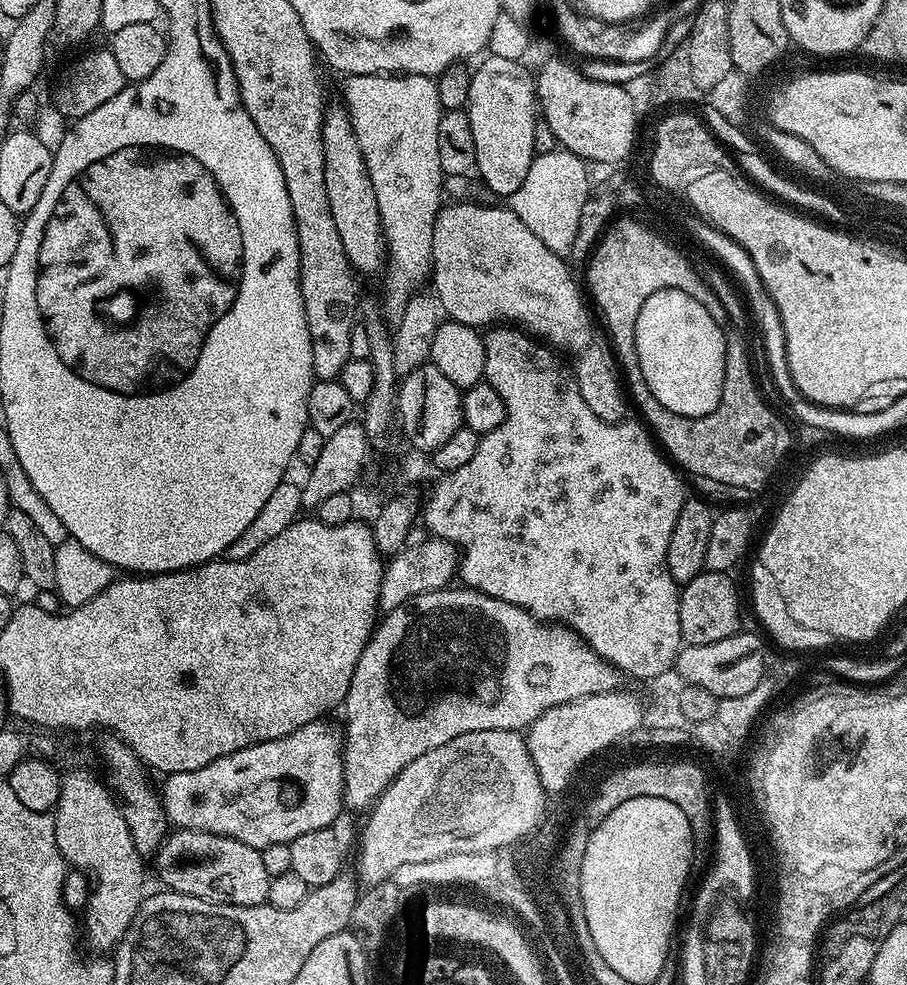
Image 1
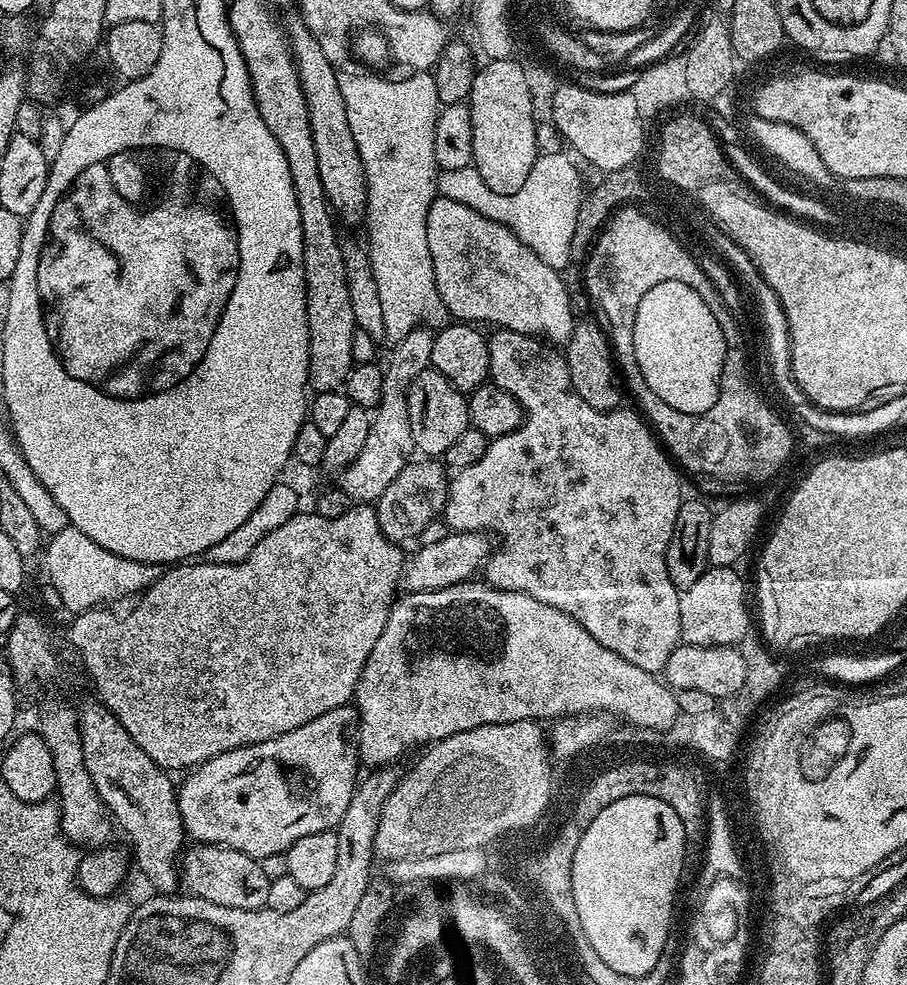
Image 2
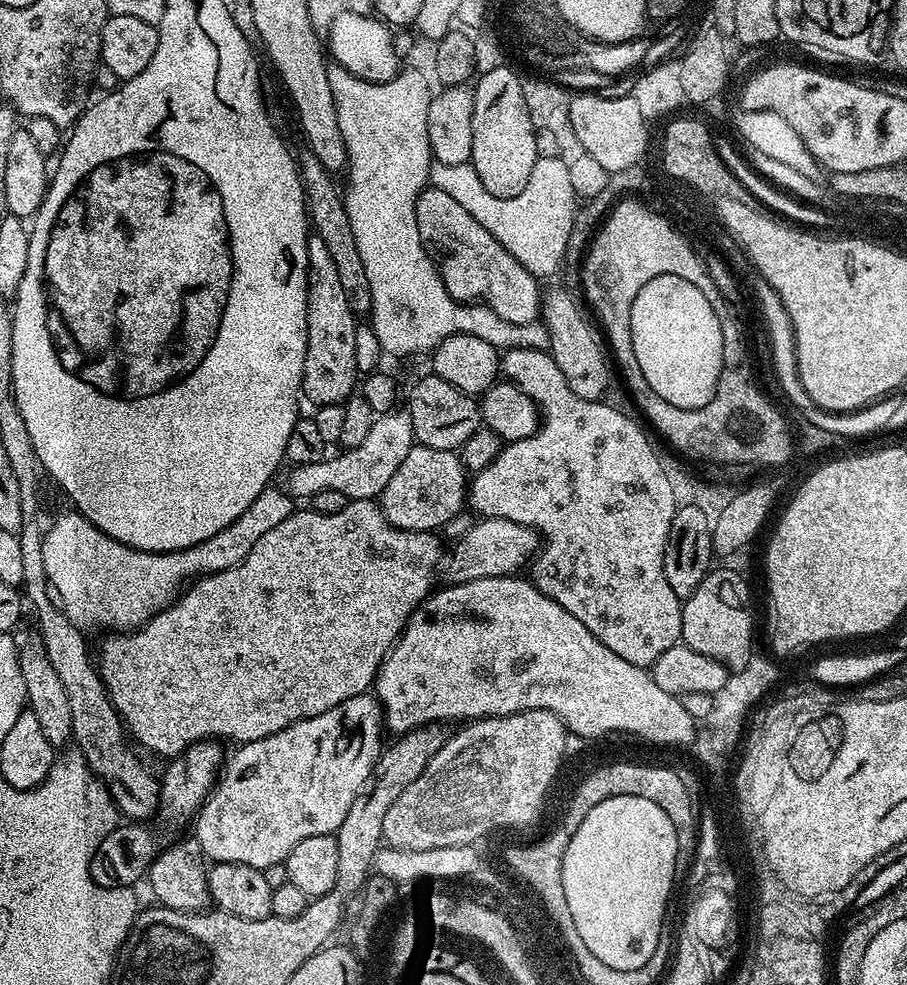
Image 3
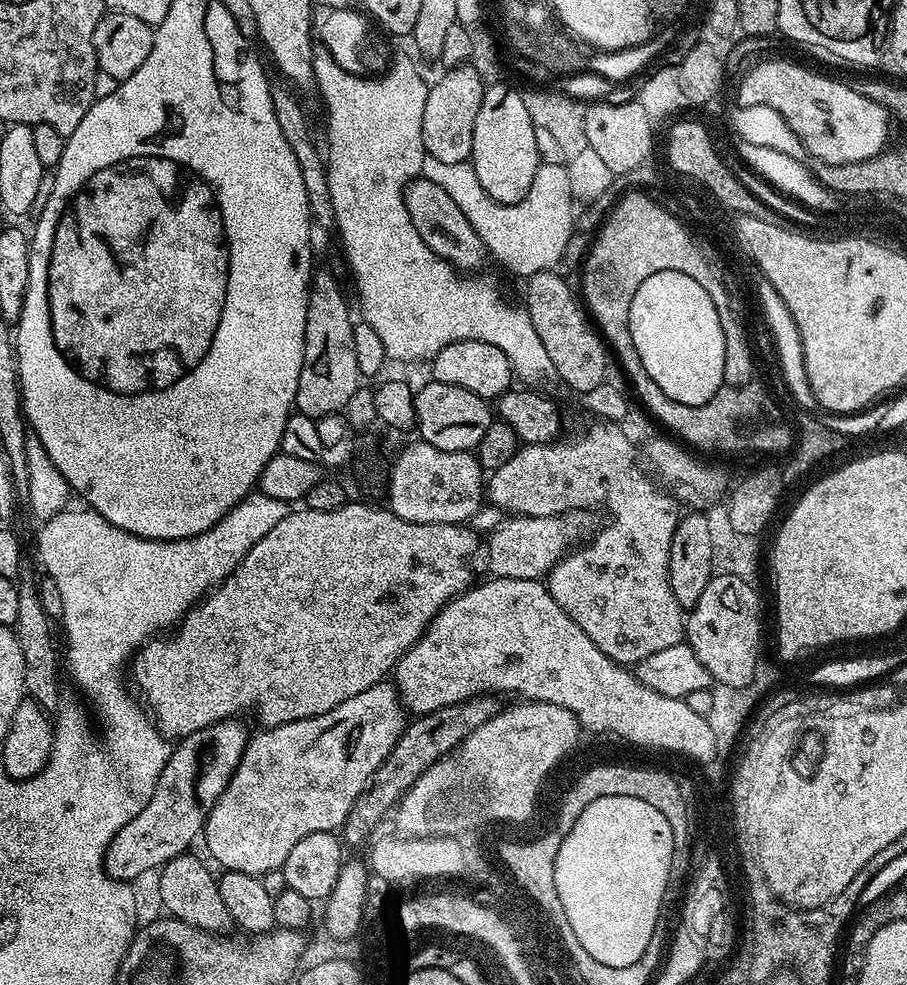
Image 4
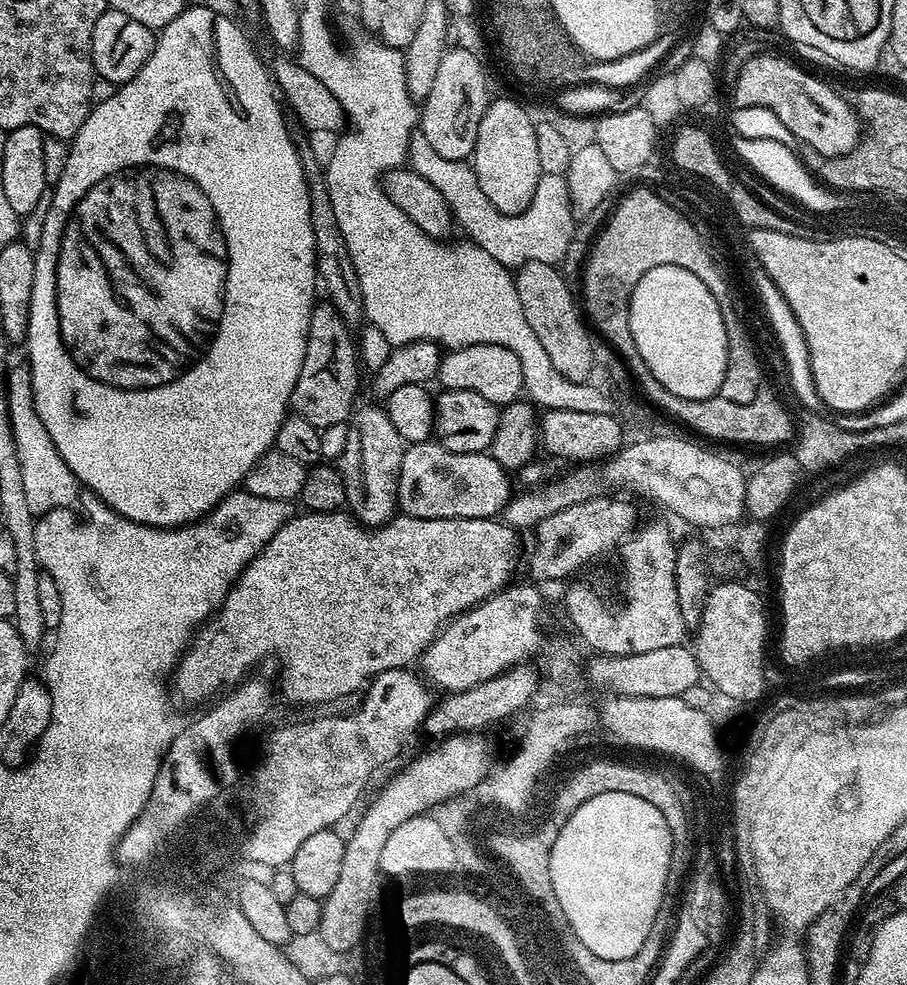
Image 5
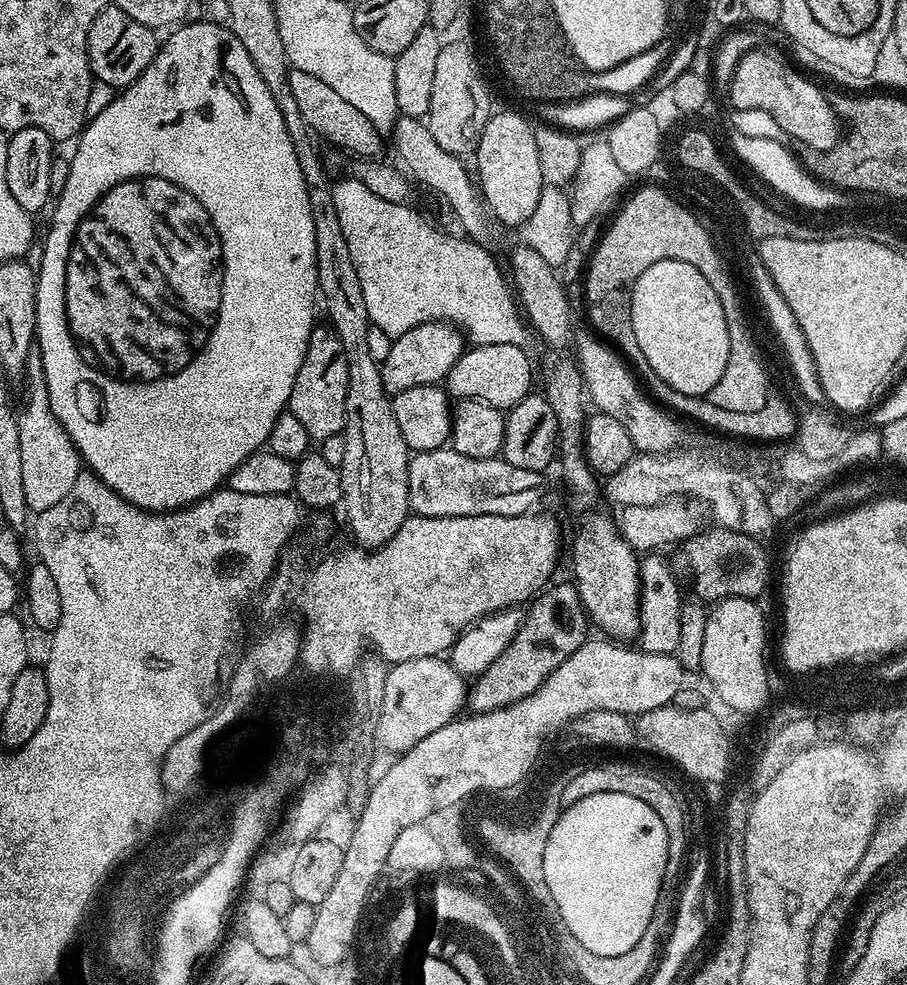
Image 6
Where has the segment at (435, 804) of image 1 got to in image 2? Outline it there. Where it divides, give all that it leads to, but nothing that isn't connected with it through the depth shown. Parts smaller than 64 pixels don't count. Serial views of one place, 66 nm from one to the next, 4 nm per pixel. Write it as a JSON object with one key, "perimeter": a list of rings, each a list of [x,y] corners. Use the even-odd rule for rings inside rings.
{"perimeter":[[[523,720],[522,722],[506,722],[505,724],[491,724],[490,726],[478,726],[474,730],[459,732],[453,736],[447,736],[444,740],[437,740],[427,749],[428,752],[409,772],[401,775],[398,786],[386,800],[378,822],[378,834],[376,835],[375,855],[384,859],[384,862],[395,860],[420,860],[423,853],[443,852],[447,848],[469,848],[481,841],[489,840],[489,837],[505,828],[513,828],[517,825],[528,824],[537,816],[540,808],[544,807],[545,796],[548,791],[548,775],[544,762],[543,748],[539,746],[540,735],[533,728],[535,720]]]}

